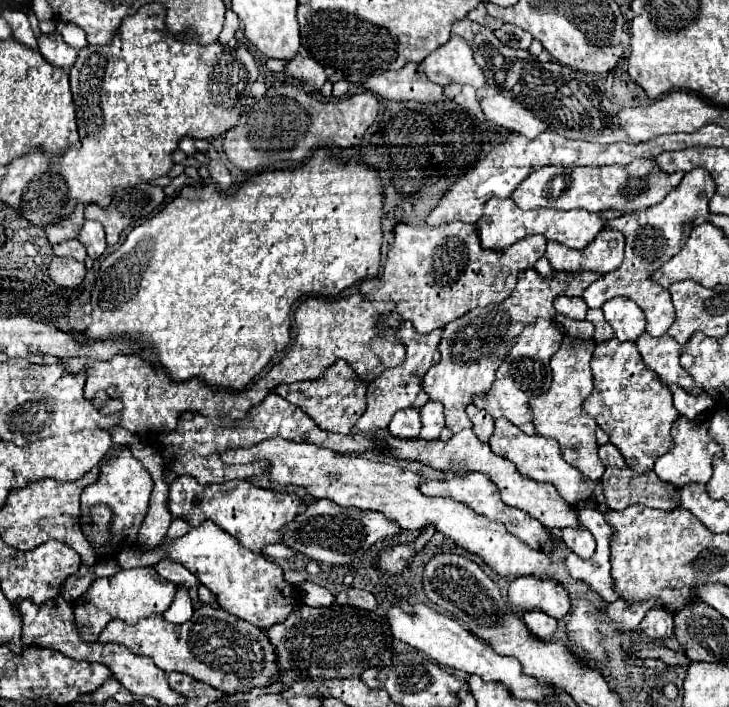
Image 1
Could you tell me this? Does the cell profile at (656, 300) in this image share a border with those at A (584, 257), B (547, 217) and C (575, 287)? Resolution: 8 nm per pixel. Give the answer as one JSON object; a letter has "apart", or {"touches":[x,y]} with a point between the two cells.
{"A":{"touches":[623,248]},"B":{"touches":[610,218]},"C":{"touches":[589,284]}}

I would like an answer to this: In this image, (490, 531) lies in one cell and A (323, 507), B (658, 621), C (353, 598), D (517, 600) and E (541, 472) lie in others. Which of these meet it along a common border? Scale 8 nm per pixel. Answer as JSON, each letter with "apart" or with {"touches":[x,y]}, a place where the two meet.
{"A":{"touches":[363,510]},"B":"apart","C":"apart","D":{"touches":[535,575]},"E":"apart"}

